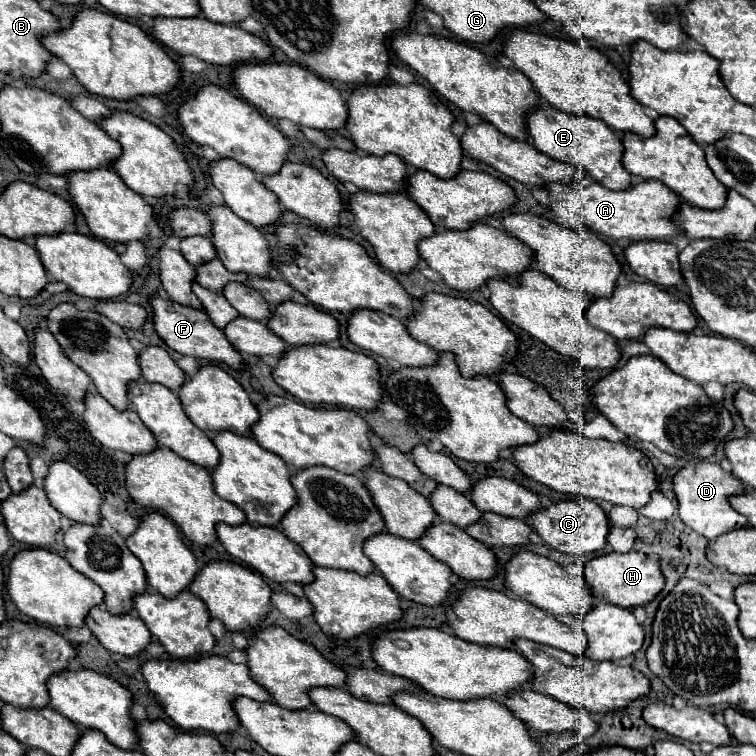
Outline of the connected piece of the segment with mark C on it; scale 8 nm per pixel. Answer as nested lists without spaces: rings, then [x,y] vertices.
[[[574,498],[574,500],[560,500],[550,504],[548,508],[540,508],[528,516],[530,526],[534,532],[554,550],[566,554],[588,554],[594,550],[602,550],[606,544],[608,534],[608,518],[604,510],[588,498]]]

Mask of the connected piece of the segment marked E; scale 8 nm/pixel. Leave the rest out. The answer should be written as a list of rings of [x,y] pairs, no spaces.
[[[538,104],[536,108],[528,110],[526,114],[526,132],[534,144],[536,150],[552,156],[554,160],[574,164],[578,168],[584,168],[590,172],[590,176],[610,188],[610,190],[624,190],[630,186],[630,172],[622,166],[622,142],[620,136],[608,128],[604,122],[590,118],[590,116],[576,116],[560,112],[558,108],[552,108],[550,104]]]

